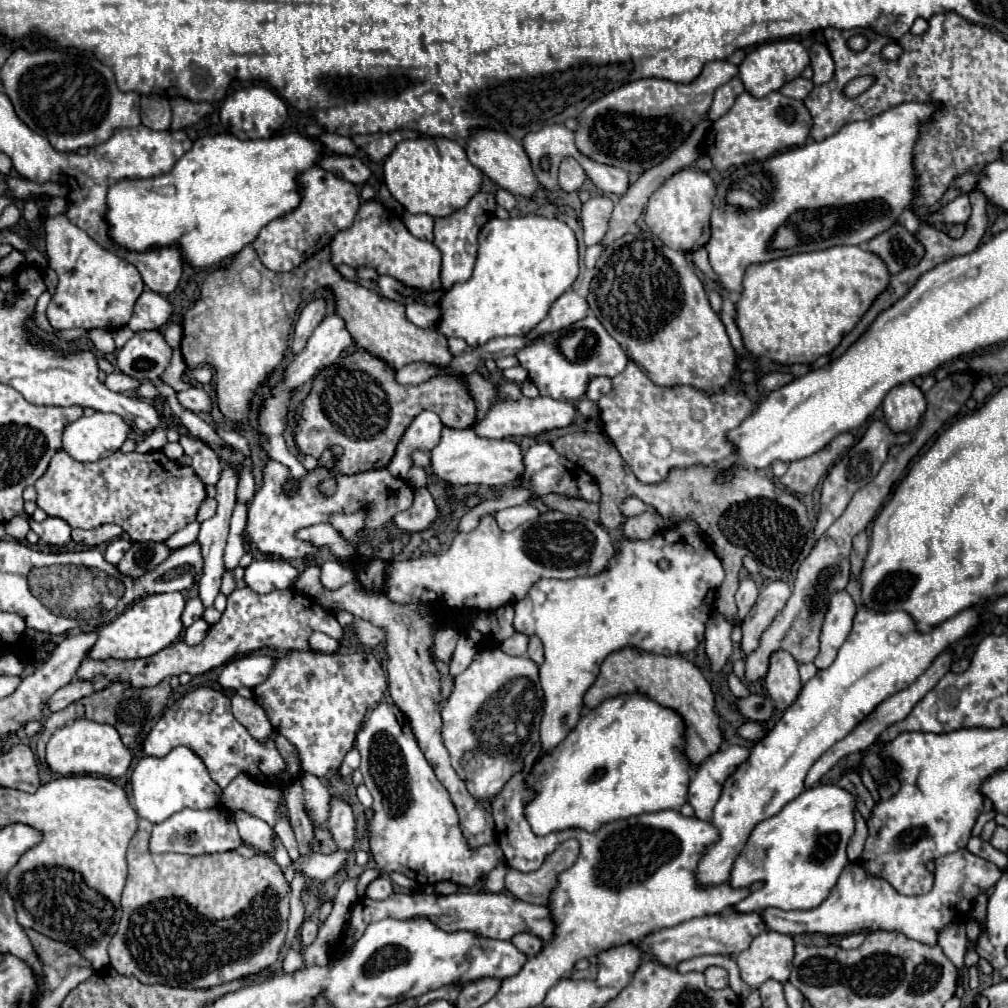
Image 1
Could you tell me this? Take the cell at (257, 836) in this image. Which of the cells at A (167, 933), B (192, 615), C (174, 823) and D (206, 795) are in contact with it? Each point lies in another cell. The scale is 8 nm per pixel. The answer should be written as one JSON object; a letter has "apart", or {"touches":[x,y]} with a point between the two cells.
{"A":{"touches":[264,854]},"B":"apart","C":{"touches":[237,827]},"D":"apart"}

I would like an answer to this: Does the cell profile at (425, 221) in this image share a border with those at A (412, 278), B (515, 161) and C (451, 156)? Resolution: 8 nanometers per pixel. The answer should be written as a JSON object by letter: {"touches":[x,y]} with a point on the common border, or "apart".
{"A":{"touches":[413,234]},"B":"apart","C":{"touches":[419,213]}}

